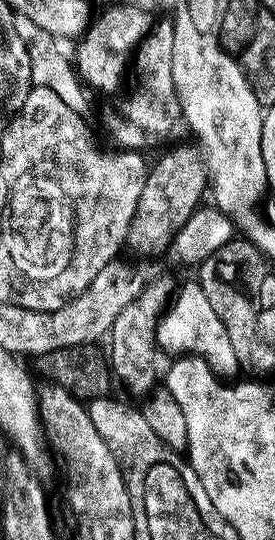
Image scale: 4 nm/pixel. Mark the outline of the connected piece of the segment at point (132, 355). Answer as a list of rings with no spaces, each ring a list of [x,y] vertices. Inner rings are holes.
[[[151,279],[149,283],[147,283],[146,287],[143,288],[141,294],[137,296],[131,302],[130,305],[128,305],[127,308],[124,310],[120,310],[120,316],[116,318],[115,324],[112,326],[109,335],[108,335],[108,341],[110,341],[110,352],[108,351],[108,363],[112,369],[113,375],[116,377],[117,383],[118,380],[120,383],[123,384],[124,387],[127,388],[130,392],[135,392],[136,395],[142,396],[145,394],[145,392],[148,392],[147,394],[153,393],[155,391],[154,388],[154,344],[156,348],[156,341],[159,339],[158,335],[158,321],[162,318],[162,313],[166,311],[168,305],[171,303],[172,297],[176,291],[176,284],[173,284],[170,280],[154,280]]]

